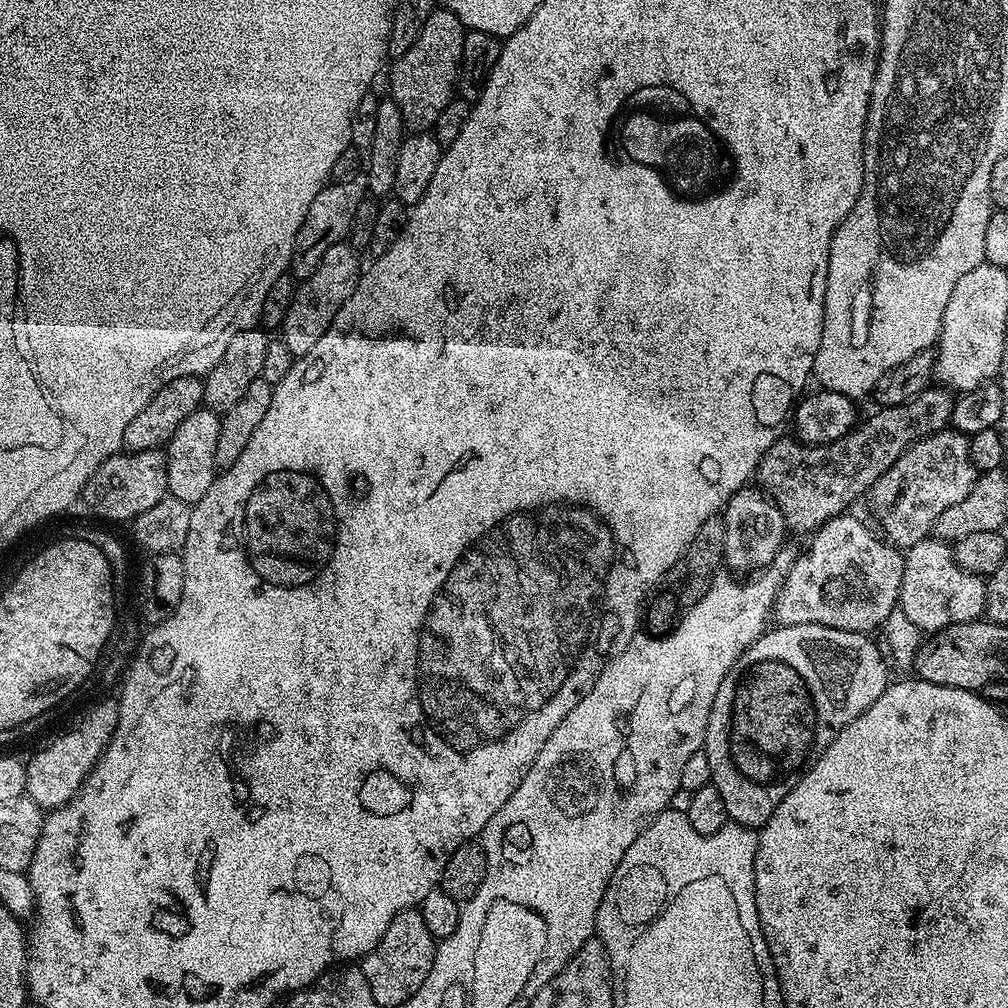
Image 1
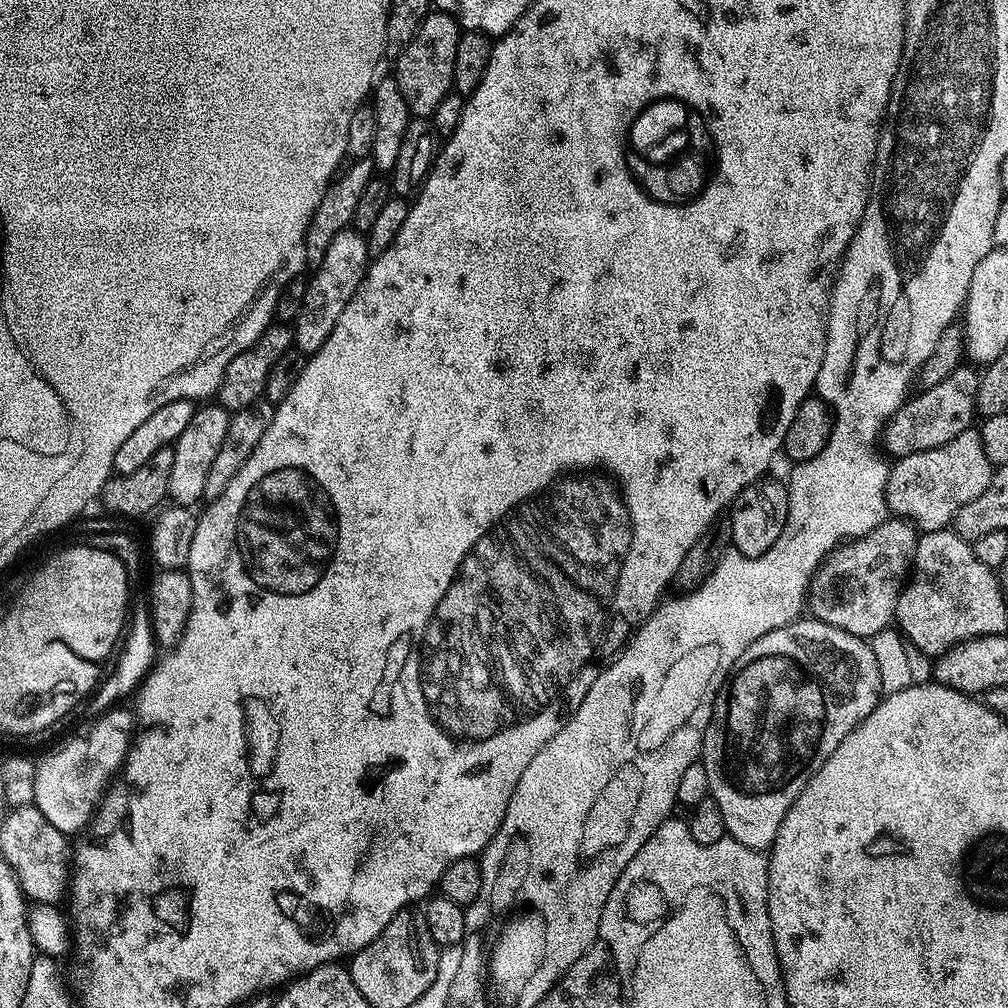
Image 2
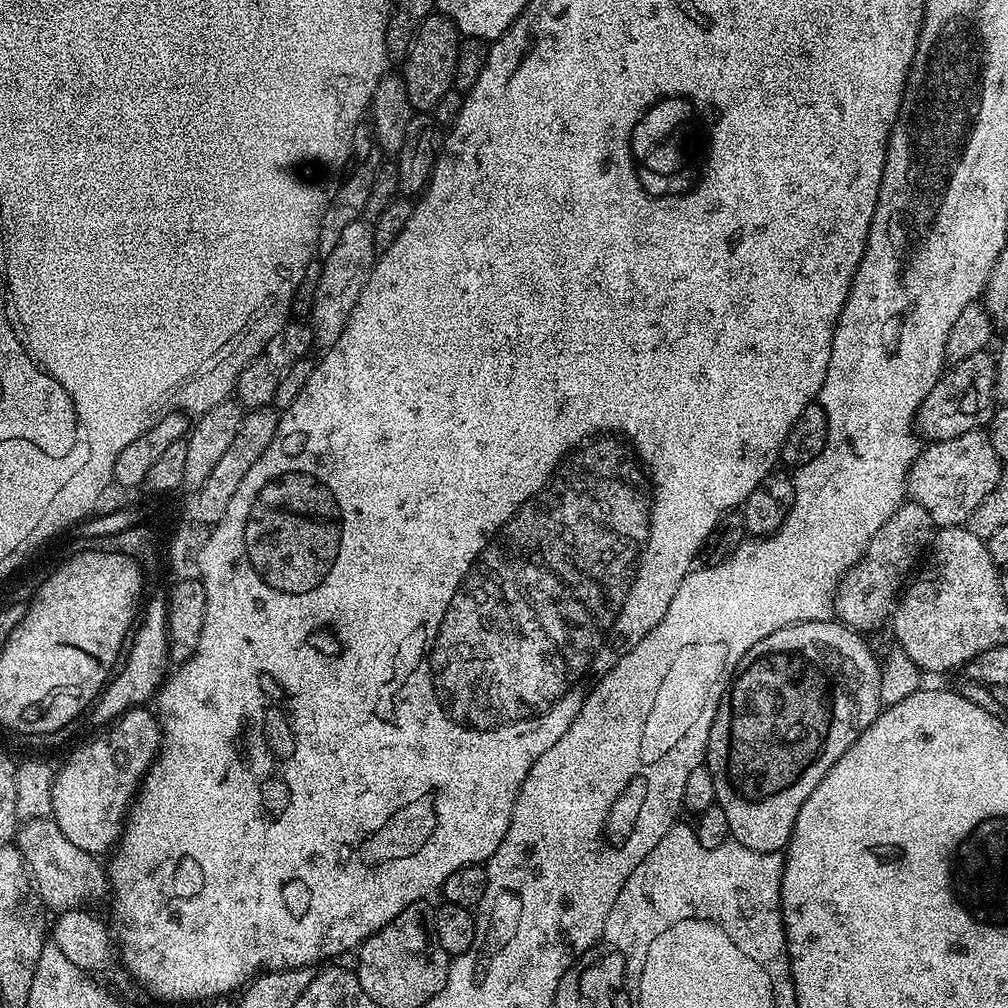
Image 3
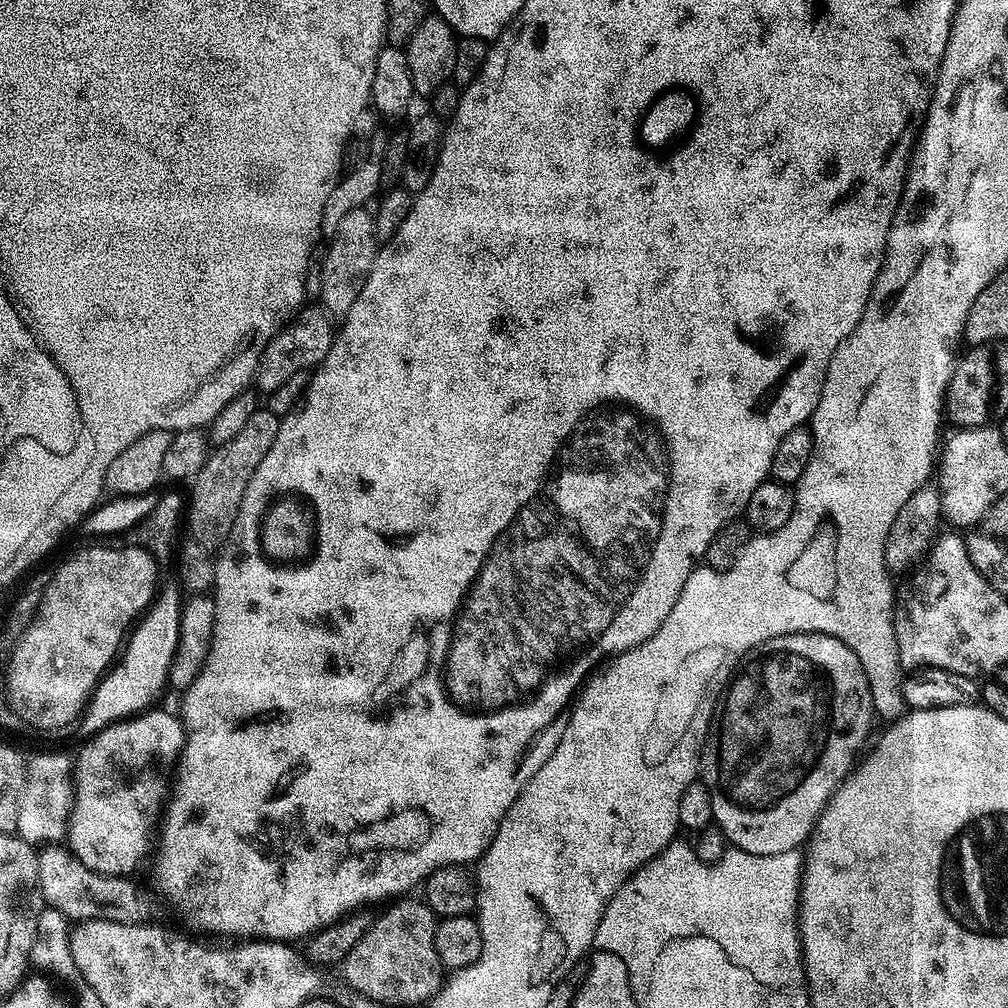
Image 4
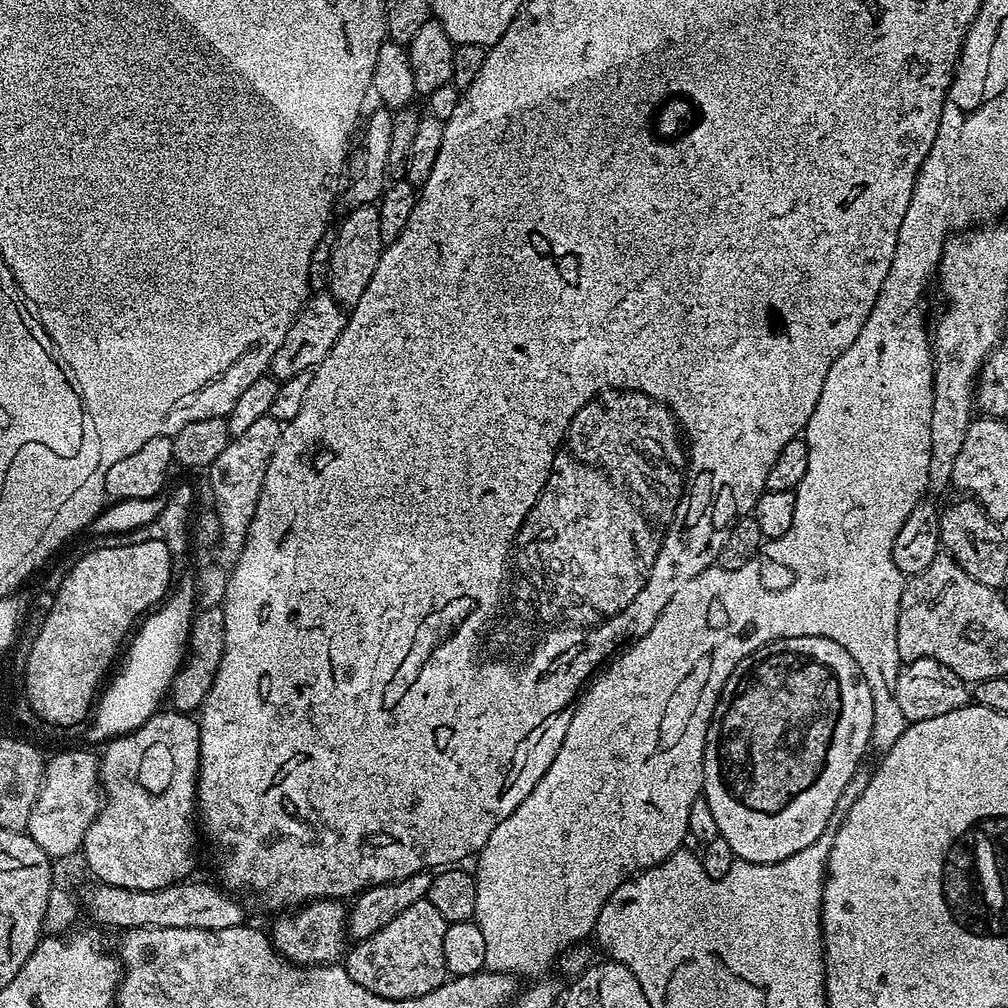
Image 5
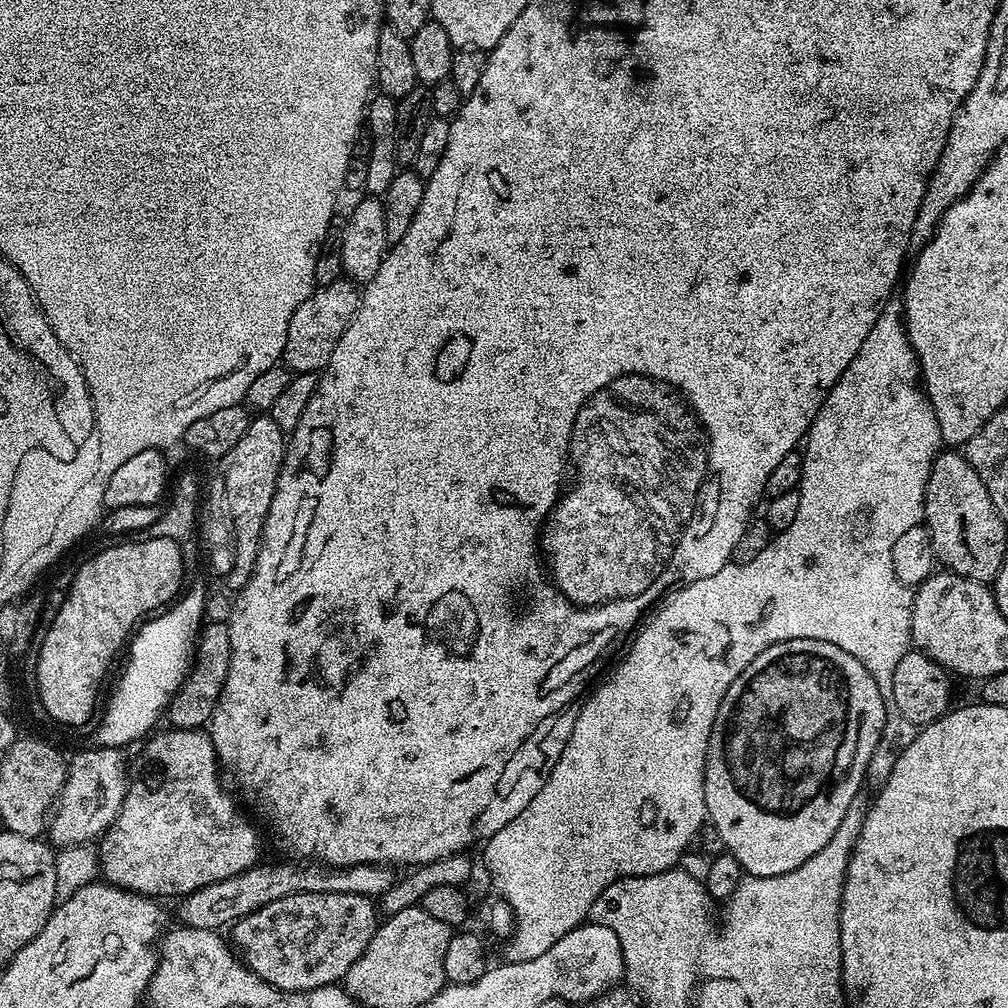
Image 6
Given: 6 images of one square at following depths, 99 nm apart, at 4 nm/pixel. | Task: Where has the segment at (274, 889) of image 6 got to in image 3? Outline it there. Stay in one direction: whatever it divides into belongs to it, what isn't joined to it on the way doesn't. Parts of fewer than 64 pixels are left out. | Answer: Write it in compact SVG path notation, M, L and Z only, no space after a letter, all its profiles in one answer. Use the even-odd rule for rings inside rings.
M51 818L42 820L25 820L19 825L14 837L14 843L20 850L20 857L24 860L24 866L28 870L28 875L32 882L32 887L43 907L53 908L53 913L69 912L75 908L83 909L87 900L105 899L109 891L108 877L102 864L99 864L97 857L91 852L78 850L62 830L58 830L56 821Z

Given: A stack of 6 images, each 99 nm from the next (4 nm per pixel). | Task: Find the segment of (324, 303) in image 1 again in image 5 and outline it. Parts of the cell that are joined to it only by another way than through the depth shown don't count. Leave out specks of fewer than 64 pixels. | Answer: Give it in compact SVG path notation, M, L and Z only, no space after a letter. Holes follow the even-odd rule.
M364 204L361 208L351 209L347 215L332 240L327 291L331 292L341 308L350 310L356 305L358 298L362 298L366 286L370 286L370 278L374 278L374 266L378 266L378 258L386 246L378 230L378 207Z

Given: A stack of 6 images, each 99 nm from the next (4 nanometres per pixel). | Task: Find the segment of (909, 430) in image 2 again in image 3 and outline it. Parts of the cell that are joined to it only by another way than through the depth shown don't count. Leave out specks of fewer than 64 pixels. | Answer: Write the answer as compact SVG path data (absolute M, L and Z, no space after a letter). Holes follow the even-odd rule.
M985 350L978 354L970 354L970 358L951 365L941 375L934 390L926 394L914 421L915 431L925 441L958 438L958 434L981 431L992 421L992 414L998 405L996 403L996 356L990 353L991 351Z

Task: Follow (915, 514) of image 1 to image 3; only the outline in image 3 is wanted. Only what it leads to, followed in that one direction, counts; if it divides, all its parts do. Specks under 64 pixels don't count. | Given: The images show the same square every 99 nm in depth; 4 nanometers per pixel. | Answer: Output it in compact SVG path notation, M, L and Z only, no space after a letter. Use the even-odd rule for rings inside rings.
M987 431L958 434L958 438L929 443L921 451L908 472L906 492L911 503L930 514L937 529L954 528L967 522L978 502L994 490L1001 467L1002 461L994 454Z

